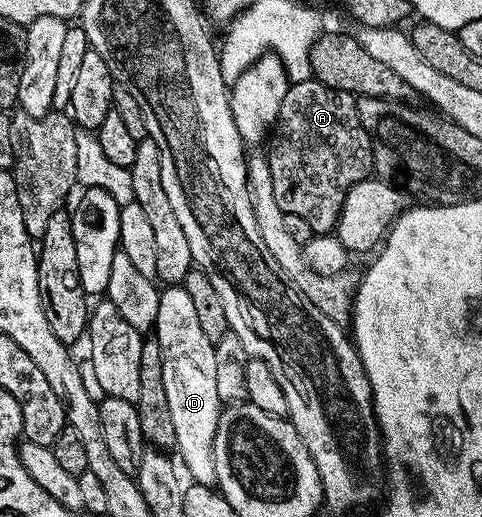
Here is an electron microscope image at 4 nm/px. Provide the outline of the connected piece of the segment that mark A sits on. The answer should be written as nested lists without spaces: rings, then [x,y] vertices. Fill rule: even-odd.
[[[314,80],[288,85],[265,153],[269,160],[269,172],[273,172],[273,196],[277,204],[284,214],[301,216],[301,220],[308,222],[315,234],[326,234],[336,229],[349,188],[372,177],[375,168],[371,137],[361,124],[361,116],[357,116],[356,95],[329,88]]]

